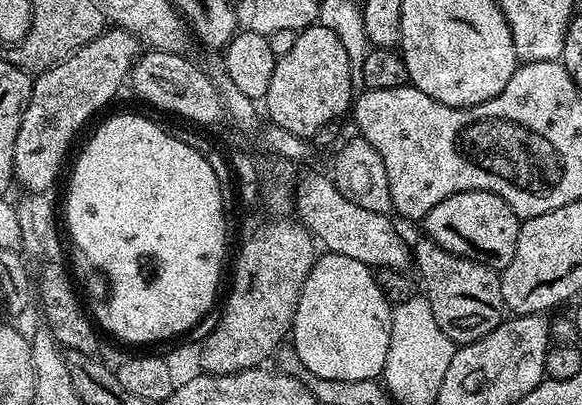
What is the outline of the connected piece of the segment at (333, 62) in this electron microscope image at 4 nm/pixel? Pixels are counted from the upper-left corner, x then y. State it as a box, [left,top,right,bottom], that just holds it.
[265,24,353,136]

